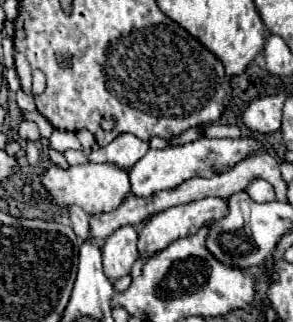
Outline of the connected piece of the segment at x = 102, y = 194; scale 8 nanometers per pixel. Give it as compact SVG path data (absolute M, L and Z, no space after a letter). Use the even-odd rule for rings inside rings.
M87 163L75 165L69 169L61 169L57 165L49 165L49 169L41 177L41 195L55 207L67 209L71 205L79 205L87 215L95 213L109 213L115 211L129 193L129 177L127 171L117 169L115 165L103 163Z

